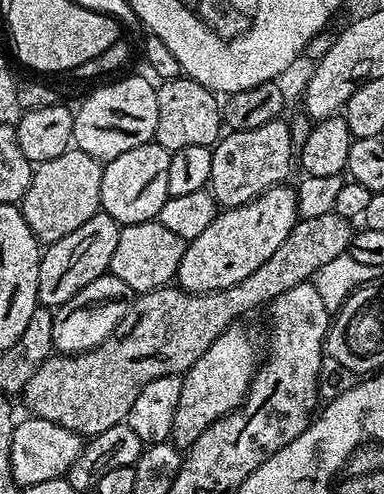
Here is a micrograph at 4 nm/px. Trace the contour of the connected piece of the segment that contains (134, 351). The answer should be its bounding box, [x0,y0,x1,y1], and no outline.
[23,214,355,436]

